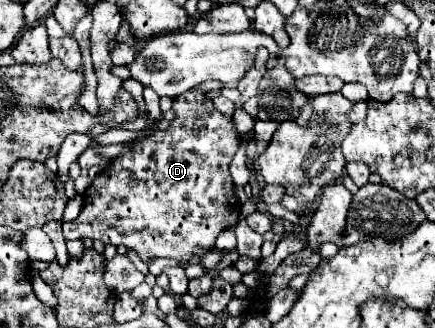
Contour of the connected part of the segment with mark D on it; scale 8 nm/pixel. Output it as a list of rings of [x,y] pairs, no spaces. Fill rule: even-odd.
[[[187,93],[187,95],[179,95],[173,99],[173,111],[175,111],[175,117],[169,125],[169,129],[165,133],[151,133],[149,137],[143,137],[143,139],[135,139],[135,141],[127,141],[131,145],[129,151],[123,151],[121,155],[117,155],[115,159],[109,161],[109,165],[93,179],[93,183],[89,185],[89,189],[85,191],[85,197],[83,197],[83,209],[81,213],[77,215],[77,219],[73,221],[67,221],[63,223],[63,235],[65,239],[99,239],[103,243],[113,243],[113,245],[125,245],[127,249],[133,249],[139,253],[139,257],[147,263],[149,259],[153,257],[169,257],[173,261],[177,261],[179,267],[187,269],[189,267],[189,261],[191,257],[195,255],[197,249],[205,249],[205,251],[211,251],[215,249],[215,239],[221,231],[225,229],[231,229],[235,227],[237,219],[239,219],[239,213],[241,213],[241,203],[235,195],[235,185],[233,185],[233,179],[231,179],[231,173],[229,173],[229,163],[233,159],[233,153],[235,153],[235,147],[237,147],[237,135],[235,131],[231,131],[231,119],[225,117],[223,113],[219,113],[217,109],[213,109],[213,105],[197,105],[201,101],[207,101],[203,97],[203,93],[195,95],[193,99],[193,93]]]

